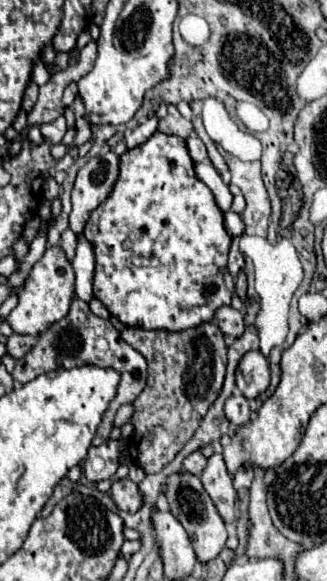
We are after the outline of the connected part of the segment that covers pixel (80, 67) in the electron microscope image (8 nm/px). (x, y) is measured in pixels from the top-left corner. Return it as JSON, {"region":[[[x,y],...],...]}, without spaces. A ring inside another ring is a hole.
{"region":[[[91,41],[85,49],[81,49],[79,61],[75,65],[69,65],[67,69],[53,73],[49,83],[39,87],[39,99],[33,111],[27,115],[27,129],[35,125],[43,127],[45,123],[53,123],[59,117],[63,89],[67,87],[67,83],[79,81],[85,73],[89,73],[93,69],[95,57],[97,57],[97,45]]]}

